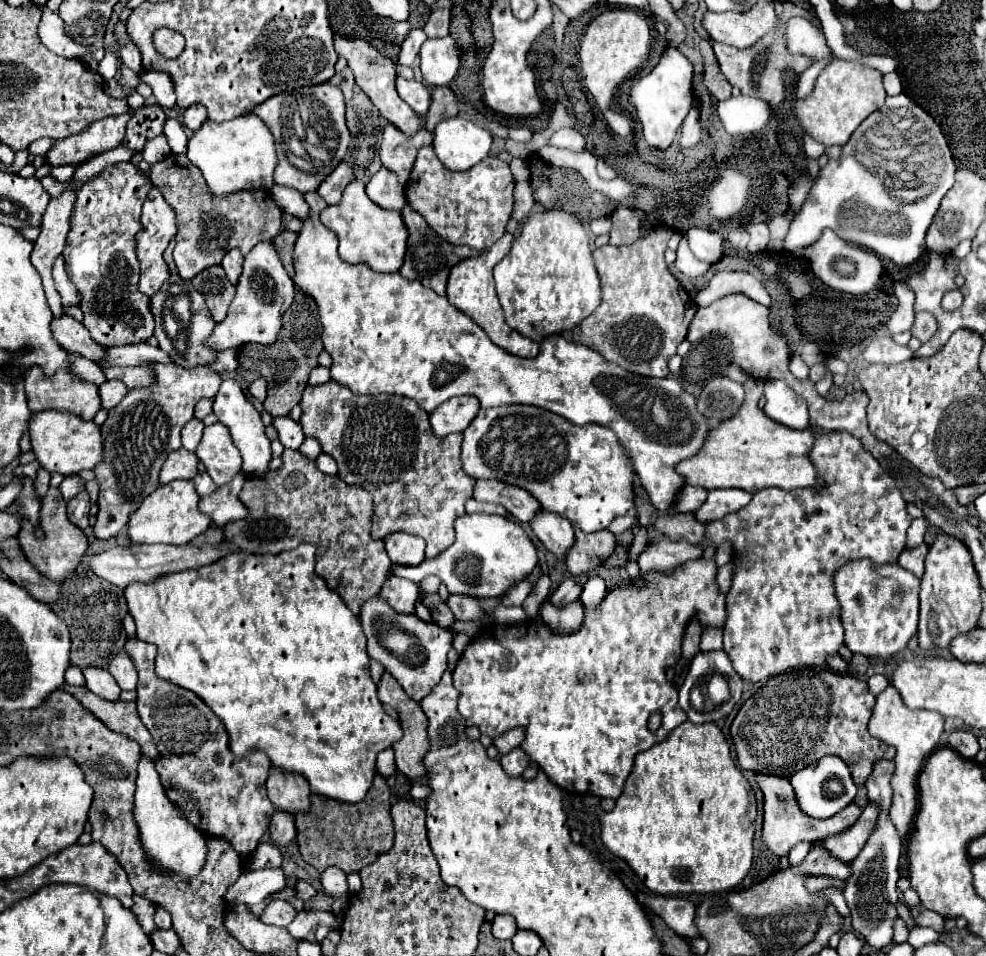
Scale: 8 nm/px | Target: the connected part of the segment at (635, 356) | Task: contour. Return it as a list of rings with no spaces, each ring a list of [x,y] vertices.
[[[658,227],[650,235],[640,237],[630,245],[604,245],[592,251],[602,281],[602,303],[594,311],[594,315],[590,315],[586,321],[582,321],[582,325],[576,325],[572,329],[574,343],[582,343],[586,347],[598,349],[598,353],[608,357],[608,361],[616,361],[616,365],[624,367],[630,373],[646,375],[646,377],[670,375],[668,361],[670,357],[676,355],[676,347],[686,339],[688,325],[696,313],[696,303],[666,265],[664,251],[670,237],[672,237],[672,229]]]

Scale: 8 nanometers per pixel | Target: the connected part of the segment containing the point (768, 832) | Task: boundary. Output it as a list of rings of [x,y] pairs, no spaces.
[[[756,775],[758,779],[758,785],[764,793],[764,829],[762,829],[762,841],[768,845],[768,849],[772,853],[776,853],[778,857],[782,855],[788,855],[788,851],[800,843],[800,841],[808,841],[808,843],[816,843],[818,839],[824,839],[828,835],[834,835],[834,833],[840,833],[844,829],[848,829],[856,817],[862,813],[862,809],[854,803],[850,803],[846,809],[842,809],[840,813],[836,813],[834,817],[830,819],[812,819],[812,817],[806,817],[800,809],[798,809],[798,803],[794,801],[794,793],[792,793],[792,785],[788,779],[784,777],[774,777],[774,775]]]

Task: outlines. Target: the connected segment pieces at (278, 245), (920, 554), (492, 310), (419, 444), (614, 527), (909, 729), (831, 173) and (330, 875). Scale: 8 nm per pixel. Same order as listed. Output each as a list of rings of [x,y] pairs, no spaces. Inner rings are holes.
[[[282,231],[282,233],[278,233],[278,235],[272,239],[272,245],[274,245],[274,249],[278,251],[278,257],[280,257],[280,261],[284,263],[284,269],[286,269],[290,275],[294,273],[292,257],[290,257],[292,247],[294,247],[294,237],[296,237],[296,233],[292,233],[292,231]]]
[[[922,541],[920,545],[914,545],[914,547],[906,545],[904,551],[898,557],[898,563],[902,567],[906,567],[908,571],[912,571],[914,575],[920,577],[922,571],[924,571],[924,557],[926,557],[928,549],[930,549],[930,543],[928,541]]]
[[[504,233],[502,239],[498,239],[484,255],[480,257],[470,257],[470,259],[464,259],[462,263],[458,263],[452,271],[450,271],[450,277],[448,277],[448,289],[446,289],[446,297],[450,301],[452,307],[460,309],[464,315],[468,315],[478,327],[484,329],[484,333],[490,337],[492,343],[496,343],[498,347],[502,347],[504,351],[512,353],[512,355],[518,355],[518,357],[526,357],[526,359],[532,359],[538,355],[538,343],[530,341],[528,337],[522,337],[516,329],[512,329],[506,319],[504,319],[504,313],[502,313],[502,307],[498,303],[498,297],[496,297],[496,289],[494,289],[494,279],[492,279],[492,269],[496,263],[500,263],[508,251],[510,251],[510,245],[512,245],[512,239],[514,235],[510,233]]]
[[[328,381],[328,383],[316,385],[316,387],[306,385],[306,389],[302,393],[300,407],[302,407],[300,425],[302,425],[304,435],[306,437],[314,437],[322,445],[322,451],[336,459],[336,463],[338,463],[338,477],[342,481],[346,481],[348,485],[358,485],[358,487],[362,487],[362,489],[366,489],[366,491],[370,491],[374,495],[374,519],[372,519],[372,537],[374,539],[384,539],[386,535],[398,533],[398,531],[410,533],[410,535],[418,535],[418,537],[422,537],[426,541],[426,557],[434,557],[442,549],[446,549],[446,545],[454,543],[454,521],[466,513],[464,511],[464,503],[472,497],[474,485],[476,485],[474,477],[466,477],[466,473],[462,473],[462,461],[458,457],[458,449],[460,449],[460,443],[462,443],[462,433],[452,433],[452,435],[446,435],[444,439],[440,439],[430,429],[428,413],[424,409],[420,409],[414,399],[408,399],[408,397],[402,397],[402,395],[388,395],[388,393],[380,393],[380,395],[354,395],[350,389],[338,385],[336,381]]]
[[[632,508],[625,516],[617,517],[608,527],[614,534],[621,534],[635,524],[635,509]]]
[[[888,685],[878,697],[876,697],[876,707],[868,723],[870,735],[878,737],[884,743],[890,743],[896,747],[896,771],[892,777],[892,789],[894,789],[894,803],[890,809],[890,819],[900,831],[900,837],[906,841],[908,833],[912,829],[912,817],[916,815],[916,801],[918,801],[918,791],[916,791],[916,777],[920,773],[920,767],[928,753],[932,753],[938,747],[940,735],[944,733],[944,717],[936,711],[926,711],[926,709],[908,709],[900,697],[900,693]]]
[[[902,93],[886,97],[882,109],[870,113],[858,125],[850,141],[842,147],[842,155],[828,161],[828,165],[820,171],[820,176],[813,180],[802,209],[796,213],[790,225],[788,243],[794,243],[796,247],[808,247],[822,235],[824,229],[832,229],[844,241],[870,249],[880,257],[888,257],[894,263],[906,267],[928,251],[924,237],[934,219],[934,213],[940,207],[942,197],[954,185],[954,173],[956,165],[952,151],[936,121]]]
[[[334,867],[326,869],[320,877],[320,883],[322,883],[322,891],[332,899],[348,895],[348,883],[342,869],[334,869]]]

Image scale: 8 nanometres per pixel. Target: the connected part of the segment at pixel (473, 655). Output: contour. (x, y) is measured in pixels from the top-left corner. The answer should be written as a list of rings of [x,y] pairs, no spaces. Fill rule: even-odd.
[[[704,557],[686,561],[672,573],[640,571],[642,587],[636,587],[632,581],[614,587],[596,609],[584,607],[582,627],[568,635],[552,631],[542,619],[500,629],[482,629],[468,643],[452,673],[454,687],[460,693],[458,713],[466,719],[466,725],[476,725],[492,739],[508,729],[522,727],[524,741],[520,749],[566,793],[618,799],[632,771],[636,753],[660,743],[688,719],[678,705],[678,691],[666,679],[664,671],[680,661],[682,637],[692,619],[698,617],[702,627],[724,629],[726,595],[718,589],[716,571],[716,561]],[[656,709],[660,709],[664,717],[660,729],[652,733],[648,729],[648,717]]]

